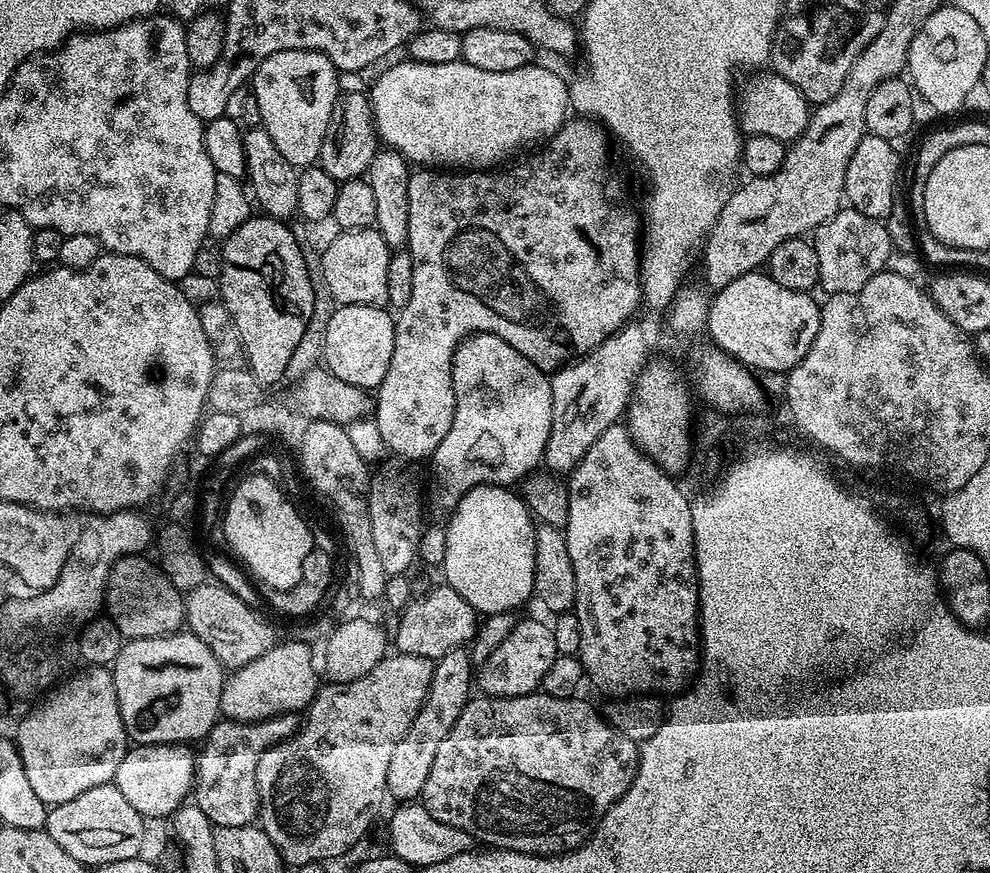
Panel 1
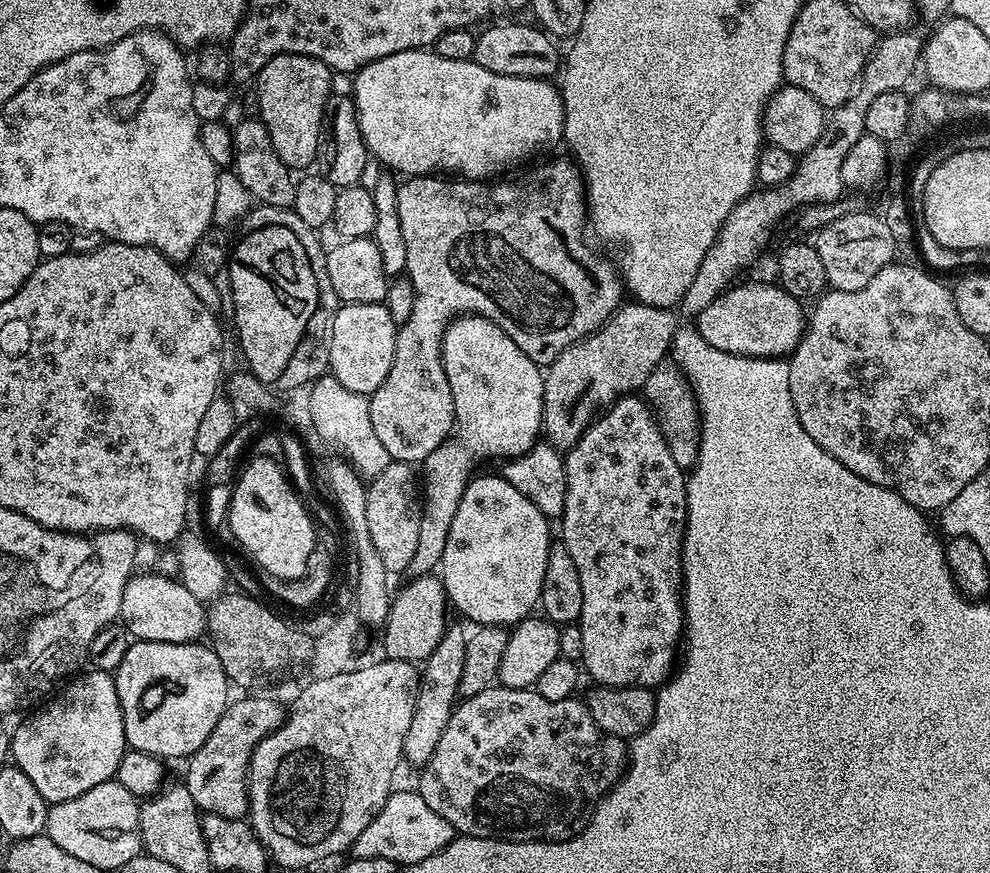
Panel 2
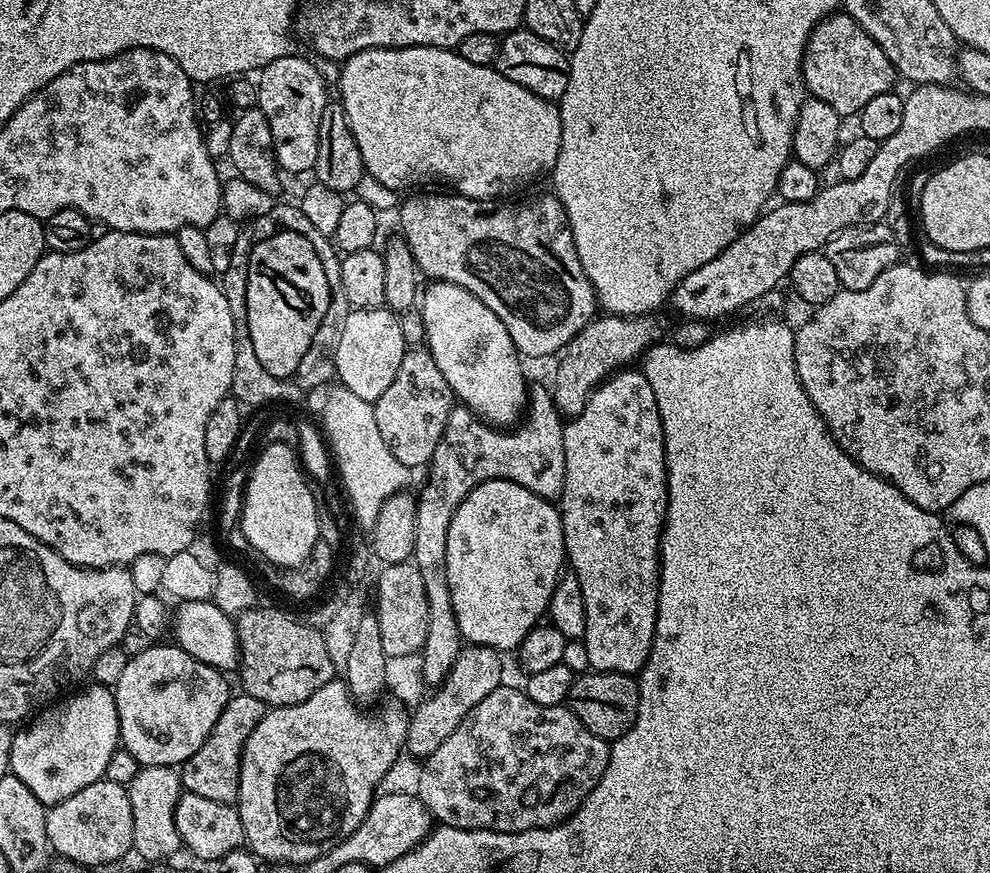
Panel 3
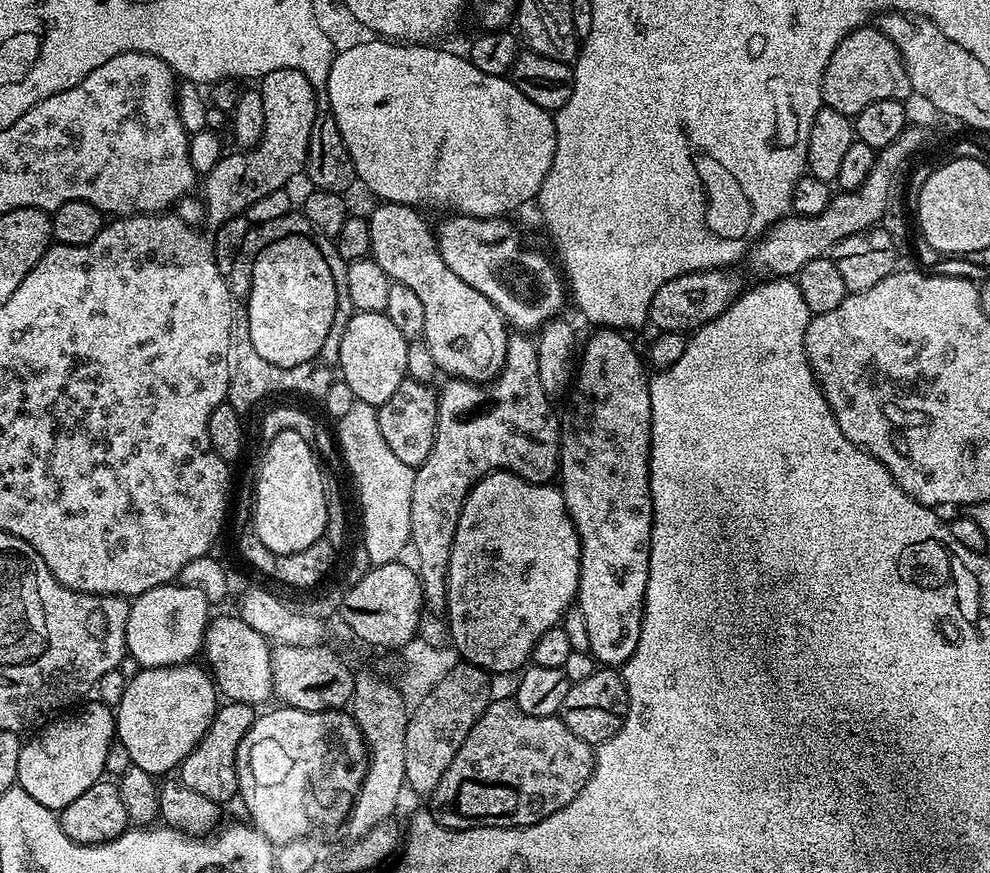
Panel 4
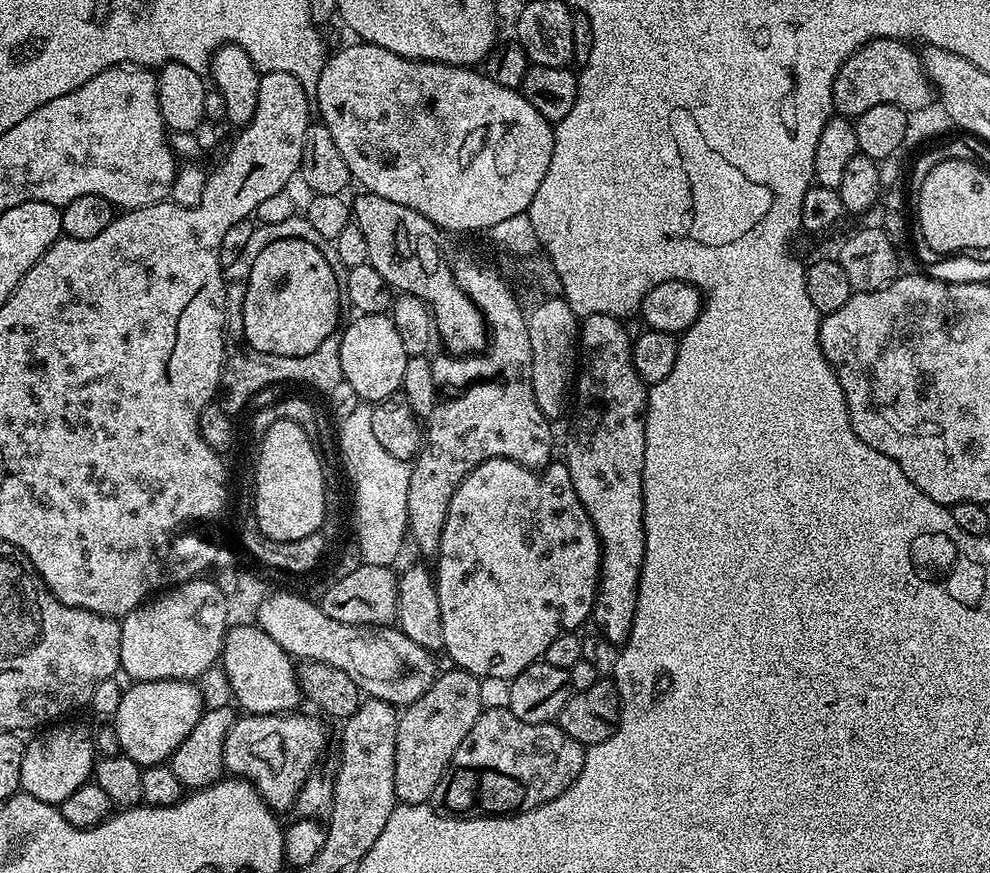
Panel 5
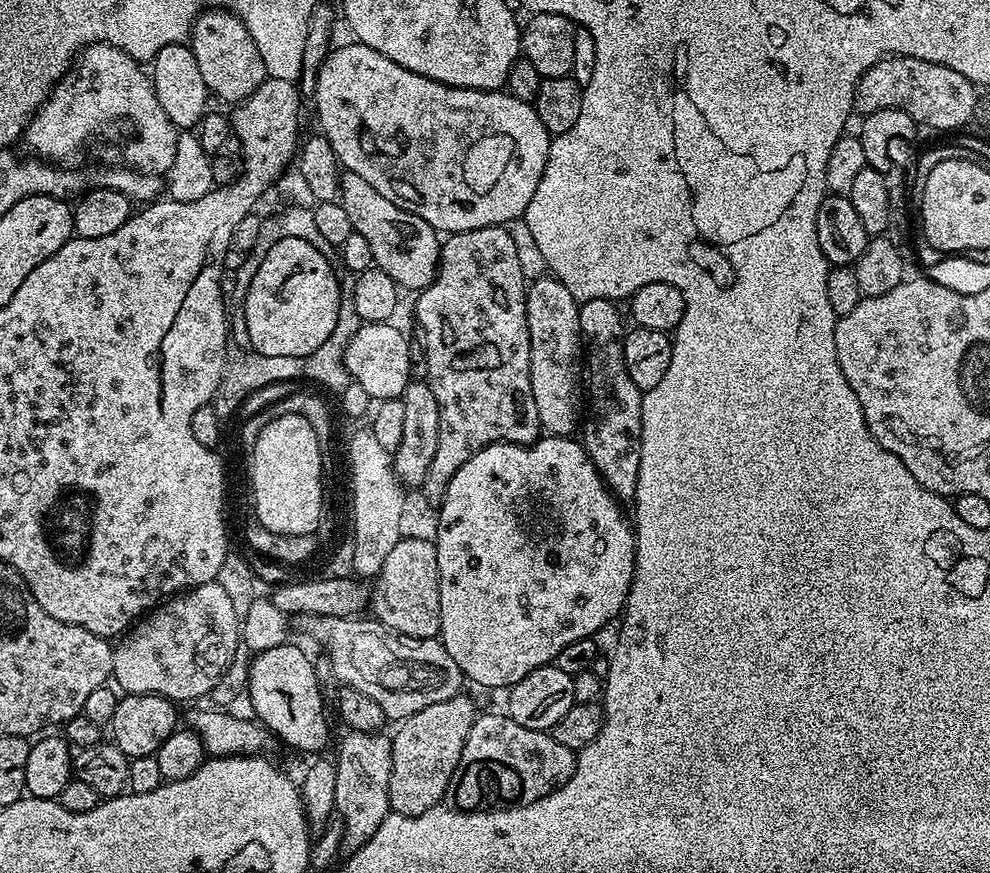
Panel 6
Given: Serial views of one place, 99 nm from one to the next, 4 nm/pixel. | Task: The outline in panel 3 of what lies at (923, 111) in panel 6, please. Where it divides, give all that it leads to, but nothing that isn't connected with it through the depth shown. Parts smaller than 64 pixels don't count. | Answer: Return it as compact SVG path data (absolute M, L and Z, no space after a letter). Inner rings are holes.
M843 10L817 24L804 47L804 87L809 97L834 106L841 118L855 117L877 94L893 91L898 73L882 47Z

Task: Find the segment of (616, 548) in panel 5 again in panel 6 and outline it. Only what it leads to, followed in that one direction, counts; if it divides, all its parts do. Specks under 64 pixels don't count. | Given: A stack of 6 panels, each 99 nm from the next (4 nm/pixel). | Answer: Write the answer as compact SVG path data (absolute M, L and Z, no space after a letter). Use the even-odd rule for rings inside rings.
M594 298L580 304L582 333L582 380L586 385L586 411L582 416L582 443L604 485L620 502L636 498L640 435L642 434L642 402L644 393L630 379L624 361L624 334L620 328L620 312L608 298Z

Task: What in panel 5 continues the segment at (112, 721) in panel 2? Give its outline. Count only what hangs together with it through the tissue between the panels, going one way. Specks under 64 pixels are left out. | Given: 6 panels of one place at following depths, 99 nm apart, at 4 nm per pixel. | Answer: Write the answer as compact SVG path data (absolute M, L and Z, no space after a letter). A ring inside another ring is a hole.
M60 722L27 741L22 758L21 789L47 804L60 805L78 786L89 783L98 759L94 732L80 724ZM41 735L41 736L40 736ZM36 736L36 737L35 737Z

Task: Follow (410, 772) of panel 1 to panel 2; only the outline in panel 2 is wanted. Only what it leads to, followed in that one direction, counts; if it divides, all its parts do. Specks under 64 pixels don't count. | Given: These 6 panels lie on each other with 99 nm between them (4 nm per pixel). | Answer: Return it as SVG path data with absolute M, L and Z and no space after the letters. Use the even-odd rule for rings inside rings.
M456 626L449 627L444 633L442 642L434 646L427 660L423 661L420 672L420 690L414 702L414 718L410 718L410 727L406 730L403 759L416 766L422 766L434 754L438 741L446 726L450 722L452 712L456 709L460 696L460 683L462 682L462 662L466 662L466 642L468 636Z

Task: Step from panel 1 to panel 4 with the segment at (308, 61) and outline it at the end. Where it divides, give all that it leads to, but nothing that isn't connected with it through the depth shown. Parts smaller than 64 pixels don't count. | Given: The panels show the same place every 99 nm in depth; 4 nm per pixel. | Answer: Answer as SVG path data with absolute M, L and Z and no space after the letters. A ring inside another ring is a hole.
M274 70L259 81L258 90L262 94L262 110L264 111L262 139L255 148L236 150L233 156L221 155L218 166L214 166L214 170L210 170L203 177L204 194L202 193L202 200L206 205L207 223L212 223L212 226L222 225L230 218L247 213L248 208L254 202L258 202L258 198L264 198L266 194L281 191L284 184L294 174L305 171L308 162L308 144L314 138L318 117L316 95L310 82L306 82L306 74L298 74L298 70Z

